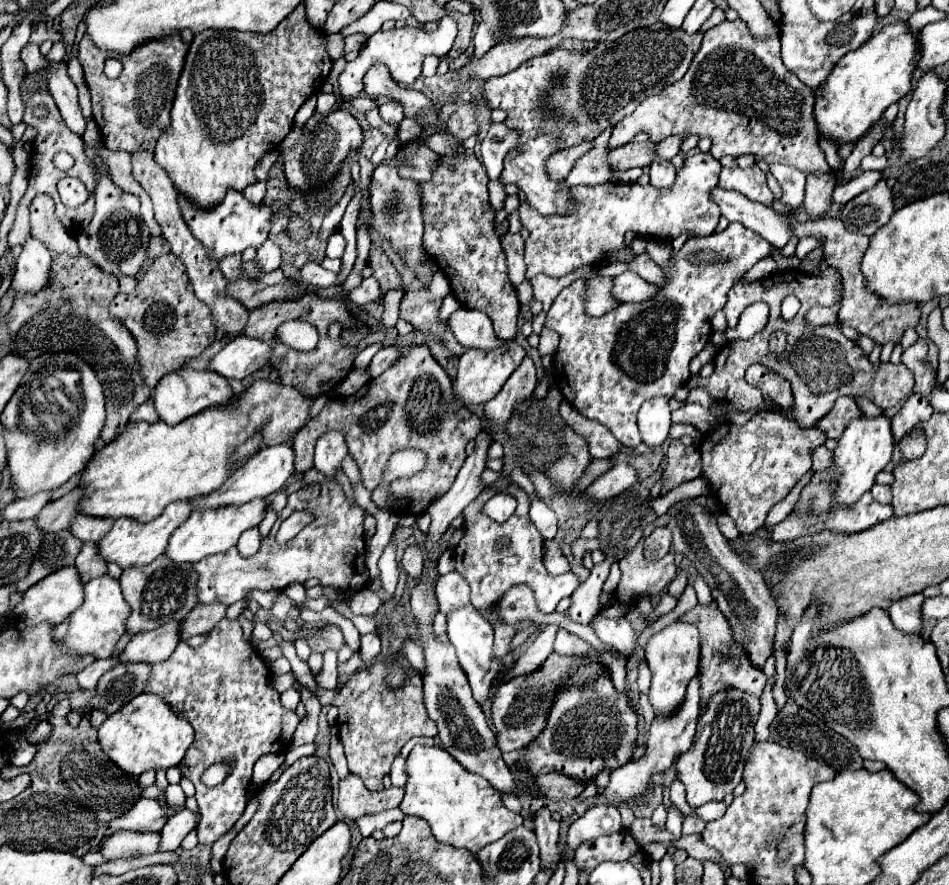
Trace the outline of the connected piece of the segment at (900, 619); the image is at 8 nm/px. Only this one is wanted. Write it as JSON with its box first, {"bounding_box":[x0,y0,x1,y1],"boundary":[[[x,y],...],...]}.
{"bounding_box":[888,594,924,636],"boundary":[[[914,594],[914,596],[906,596],[902,600],[896,600],[888,608],[888,616],[892,618],[892,624],[906,634],[922,636],[922,630],[924,630],[924,620],[920,616],[922,602],[924,602],[922,594]]]}

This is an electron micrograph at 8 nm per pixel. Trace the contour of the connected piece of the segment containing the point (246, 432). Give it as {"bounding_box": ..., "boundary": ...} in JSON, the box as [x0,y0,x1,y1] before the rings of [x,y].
{"bounding_box":[78,378,312,522],"boundary":[[[268,378],[256,380],[246,392],[240,394],[240,398],[234,404],[222,406],[222,408],[208,408],[196,416],[186,418],[184,422],[176,426],[168,426],[164,422],[148,424],[148,422],[128,422],[124,432],[118,436],[118,440],[106,444],[104,448],[96,450],[92,460],[88,462],[88,468],[82,472],[82,478],[78,482],[78,488],[82,488],[82,502],[78,506],[80,514],[94,516],[94,518],[134,518],[140,522],[148,522],[160,512],[176,502],[176,500],[190,500],[196,496],[206,496],[220,488],[228,476],[236,472],[238,466],[230,464],[230,456],[238,444],[248,440],[256,430],[264,428],[264,442],[262,448],[272,444],[288,442],[290,436],[308,420],[312,400],[304,396],[300,390],[292,386],[284,386],[280,382],[272,382]]]}

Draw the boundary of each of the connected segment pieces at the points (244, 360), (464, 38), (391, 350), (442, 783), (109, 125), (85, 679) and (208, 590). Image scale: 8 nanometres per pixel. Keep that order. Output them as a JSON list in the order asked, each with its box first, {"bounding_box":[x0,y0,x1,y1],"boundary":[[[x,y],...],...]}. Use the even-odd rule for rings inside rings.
[{"bounding_box":[208,336,270,380],"boundary":[[[238,336],[238,340],[228,342],[208,364],[208,370],[218,372],[224,378],[242,380],[252,372],[268,364],[270,346],[264,340]]]},{"bounding_box":[448,8,476,58],"boundary":[[[472,8],[470,14],[460,14],[460,12],[452,12],[450,16],[456,18],[458,22],[458,38],[452,46],[452,50],[448,52],[450,58],[458,58],[460,54],[464,54],[472,42],[472,28],[474,28],[474,14],[476,14],[476,8]]]},{"bounding_box":[368,346,402,378],"boundary":[[[388,346],[388,348],[380,348],[378,352],[376,352],[376,356],[372,358],[372,362],[370,362],[370,366],[368,366],[368,372],[370,372],[370,378],[376,378],[376,376],[380,376],[386,368],[390,368],[396,360],[398,360],[398,356],[400,356],[402,352],[398,350],[398,348],[394,348],[394,346]]]},{"bounding_box":[400,746,522,854],"boundary":[[[414,746],[406,758],[406,786],[400,810],[424,818],[438,842],[454,848],[466,848],[476,854],[490,842],[496,842],[506,832],[522,824],[522,816],[510,812],[502,804],[502,796],[488,780],[464,770],[456,760],[438,746]]]},{"bounding_box":[78,34,188,154],"boundary":[[[178,34],[146,42],[120,60],[124,70],[116,80],[110,80],[104,74],[104,62],[108,58],[116,58],[118,54],[98,50],[88,36],[82,38],[82,42],[78,44],[78,56],[84,66],[84,78],[92,94],[94,120],[108,150],[124,150],[132,154],[136,148],[150,148],[150,152],[154,152],[158,136],[170,124],[172,100],[176,94],[180,72],[184,68],[186,54],[188,44],[184,44]]]},{"bounding_box":[76,658,118,690],"boundary":[[[118,658],[96,660],[94,664],[90,664],[88,668],[84,668],[82,672],[76,674],[76,680],[78,680],[80,688],[84,688],[84,690],[94,690],[96,684],[98,684],[98,680],[100,680],[100,676],[102,676],[104,672],[108,672],[108,670],[110,670],[112,666],[116,666],[116,664],[118,664]]]},{"bounding_box":[192,480,368,606],"boundary":[[[336,480],[304,486],[302,490],[288,496],[286,508],[280,512],[276,524],[272,526],[270,534],[262,540],[262,546],[254,556],[244,558],[238,554],[236,548],[230,548],[224,554],[208,556],[192,564],[192,568],[198,572],[198,580],[196,580],[198,602],[200,604],[222,602],[224,606],[230,606],[242,600],[250,590],[280,592],[294,580],[304,584],[310,578],[318,578],[322,586],[334,586],[348,594],[358,592],[362,586],[368,584],[368,568],[364,564],[366,546],[364,546],[364,530],[362,530],[362,522],[366,514],[368,514],[366,510],[362,510],[360,506],[352,506],[348,502]],[[294,510],[308,510],[314,516],[314,520],[312,524],[306,526],[307,531],[300,532],[301,535],[298,534],[292,542],[278,544],[276,532],[282,520],[286,520]]]}]

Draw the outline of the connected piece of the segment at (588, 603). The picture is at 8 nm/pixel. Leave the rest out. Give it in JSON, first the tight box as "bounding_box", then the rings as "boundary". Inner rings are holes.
{"bounding_box":[568,544,614,624],"boundary":[[[610,544],[610,552],[606,554],[606,560],[602,564],[596,564],[588,576],[588,580],[584,584],[580,584],[580,588],[576,588],[576,592],[572,594],[572,606],[568,610],[568,618],[580,624],[588,624],[598,612],[600,612],[600,592],[602,592],[602,584],[608,578],[608,570],[610,564],[614,562],[614,544]]]}

